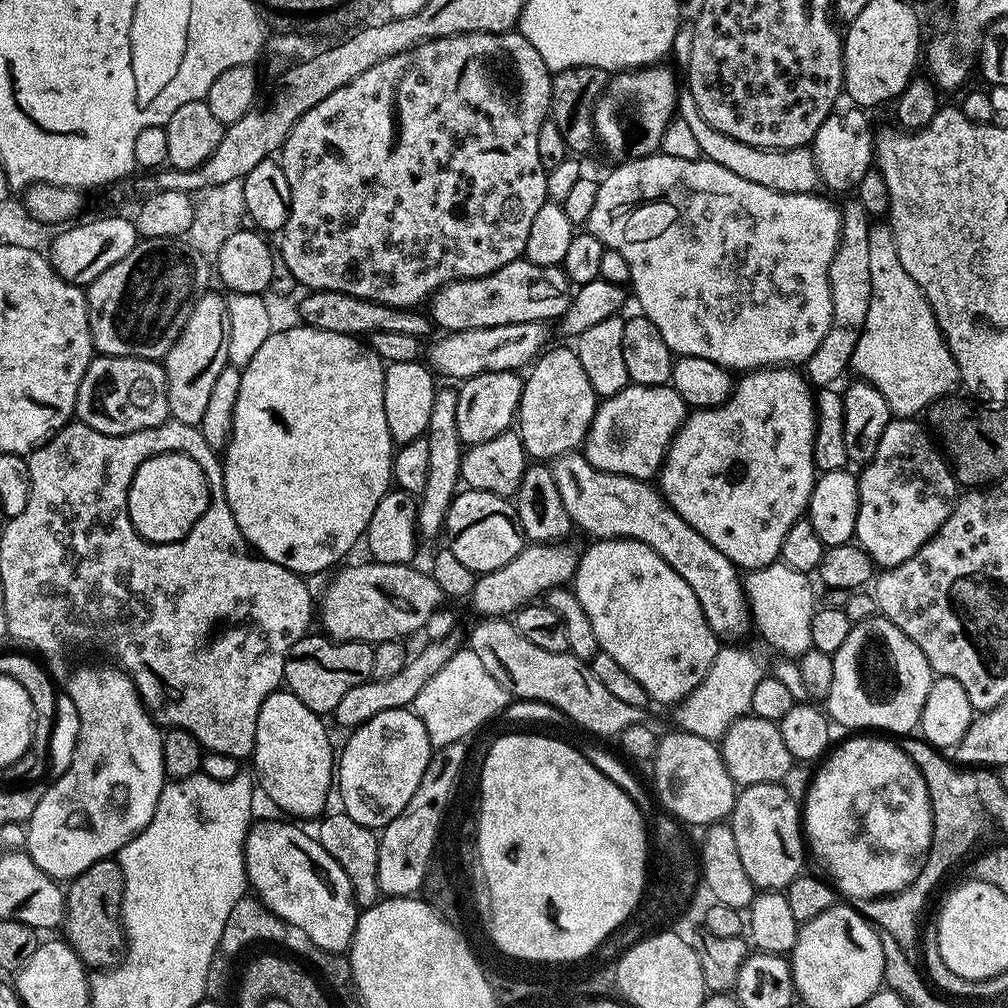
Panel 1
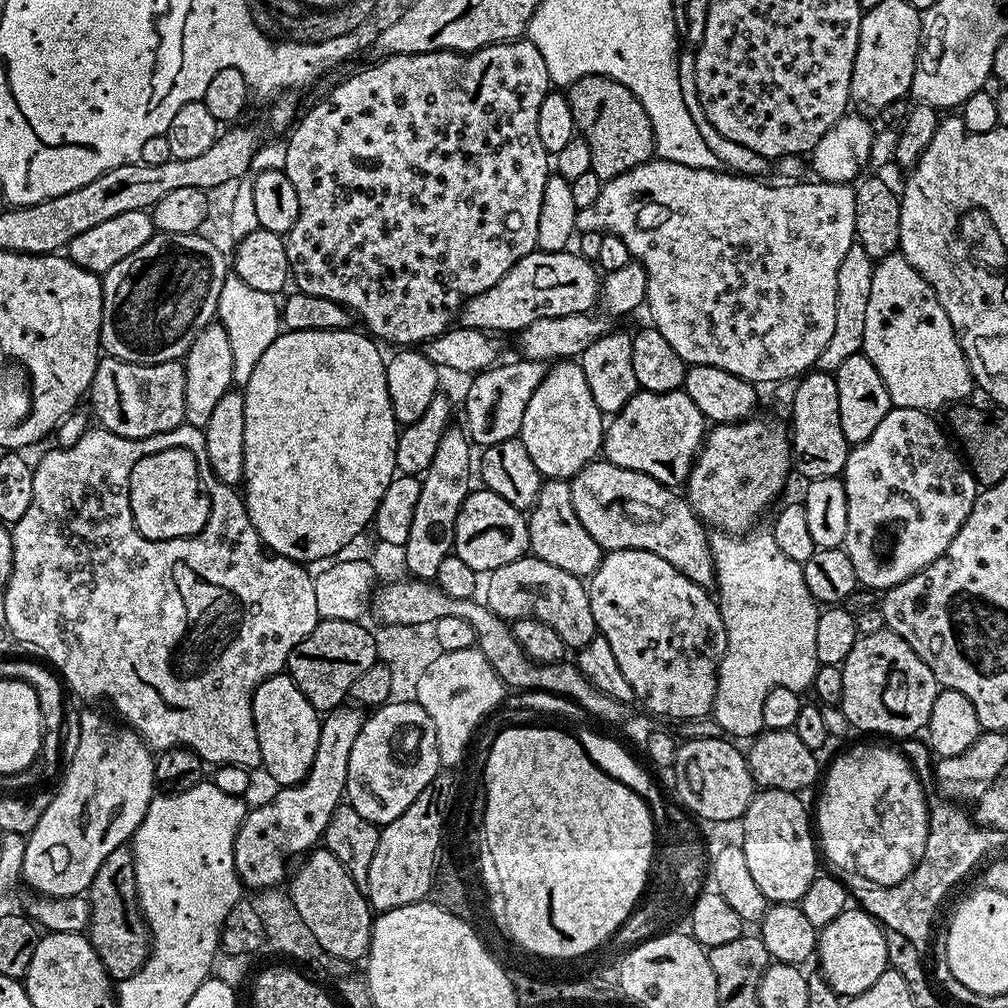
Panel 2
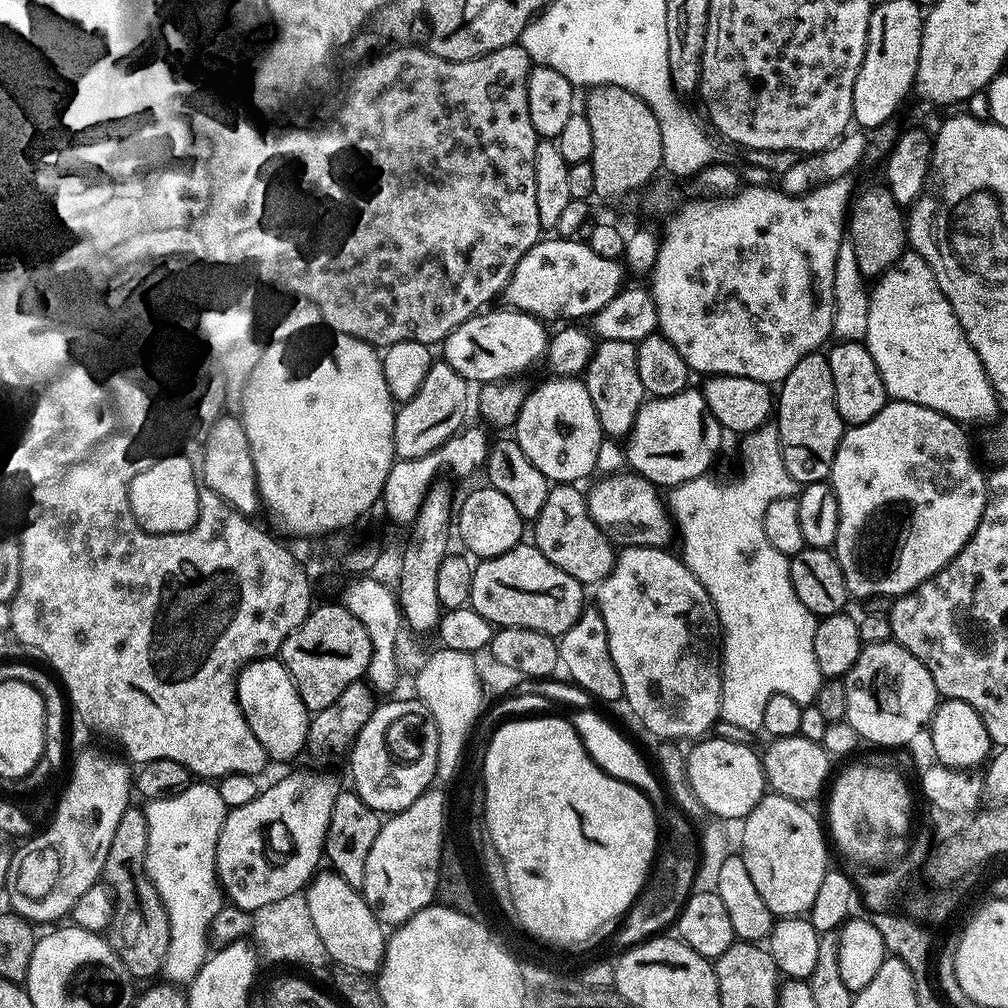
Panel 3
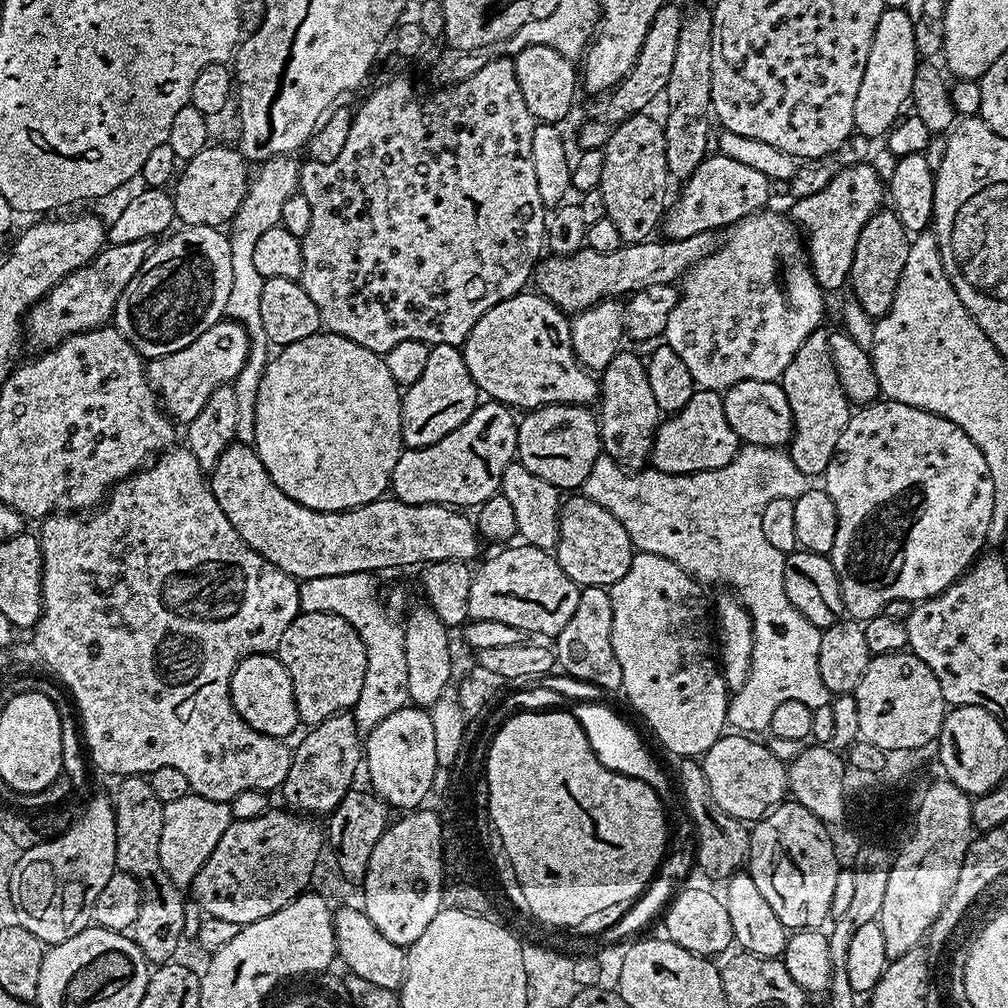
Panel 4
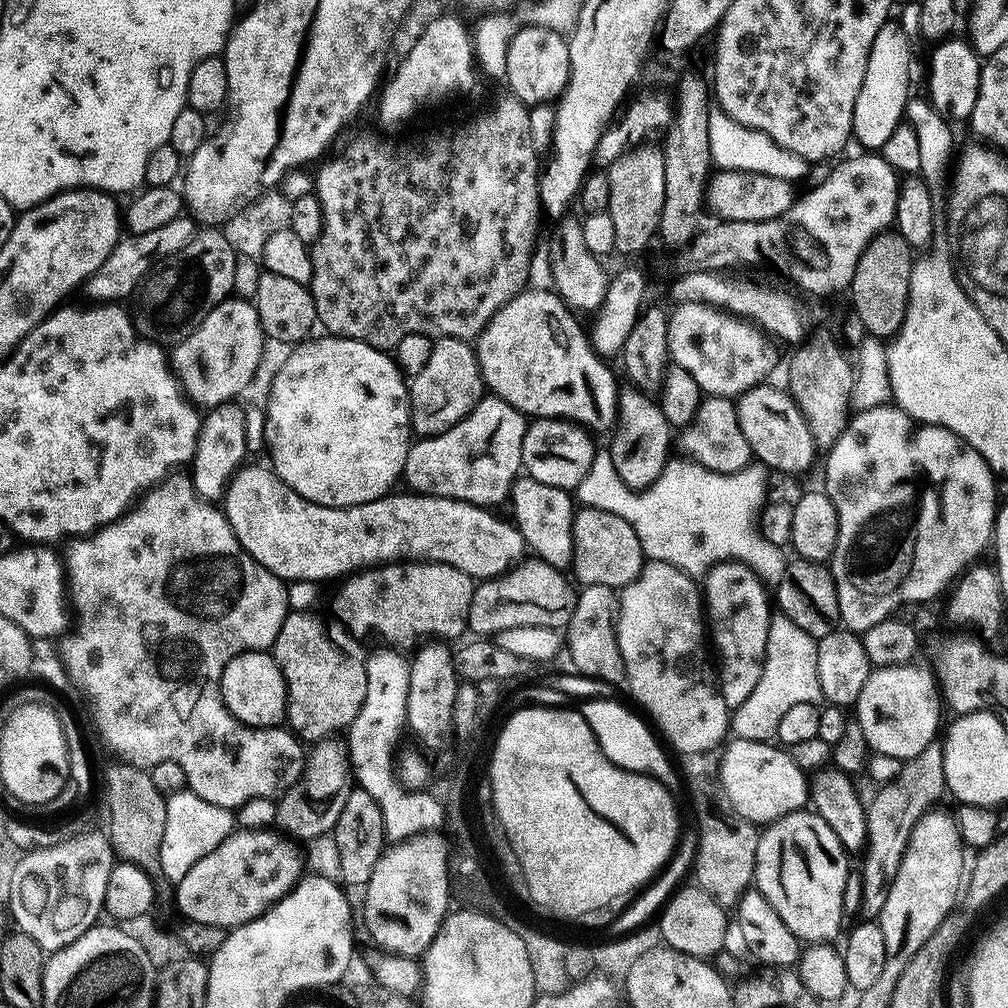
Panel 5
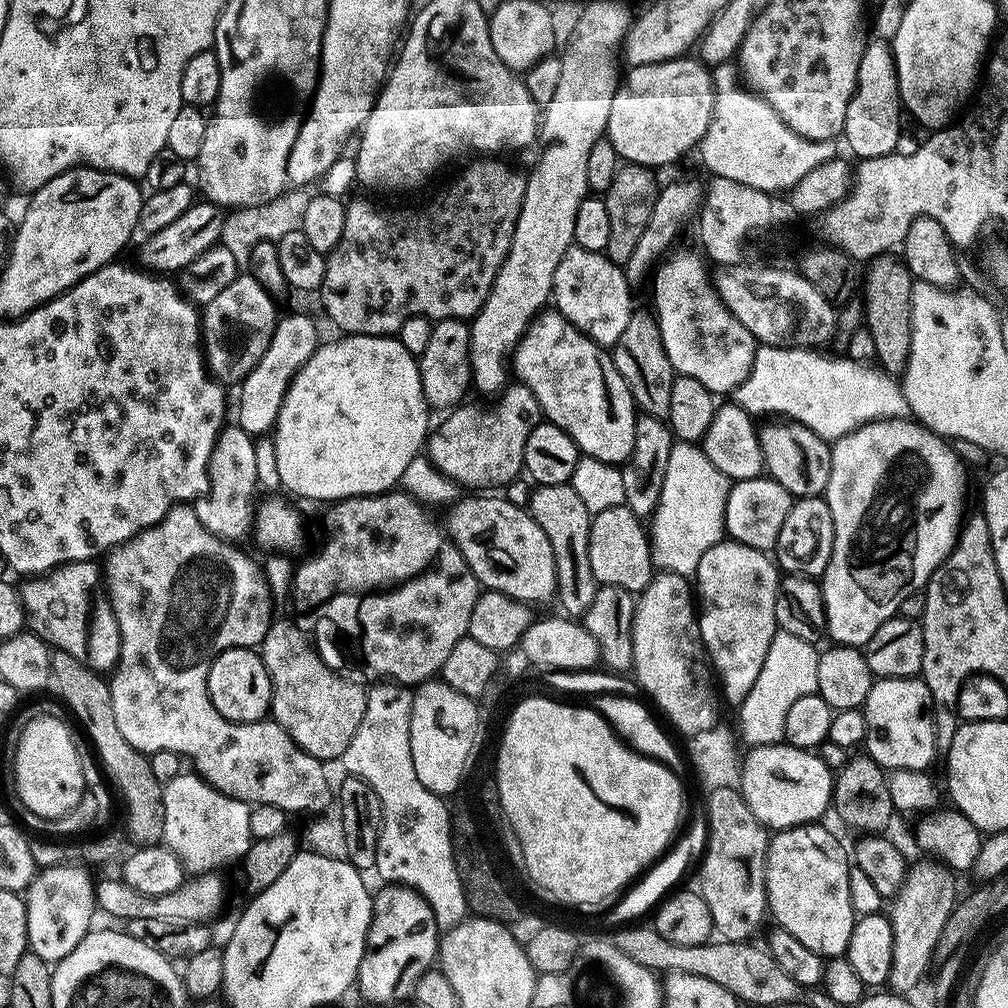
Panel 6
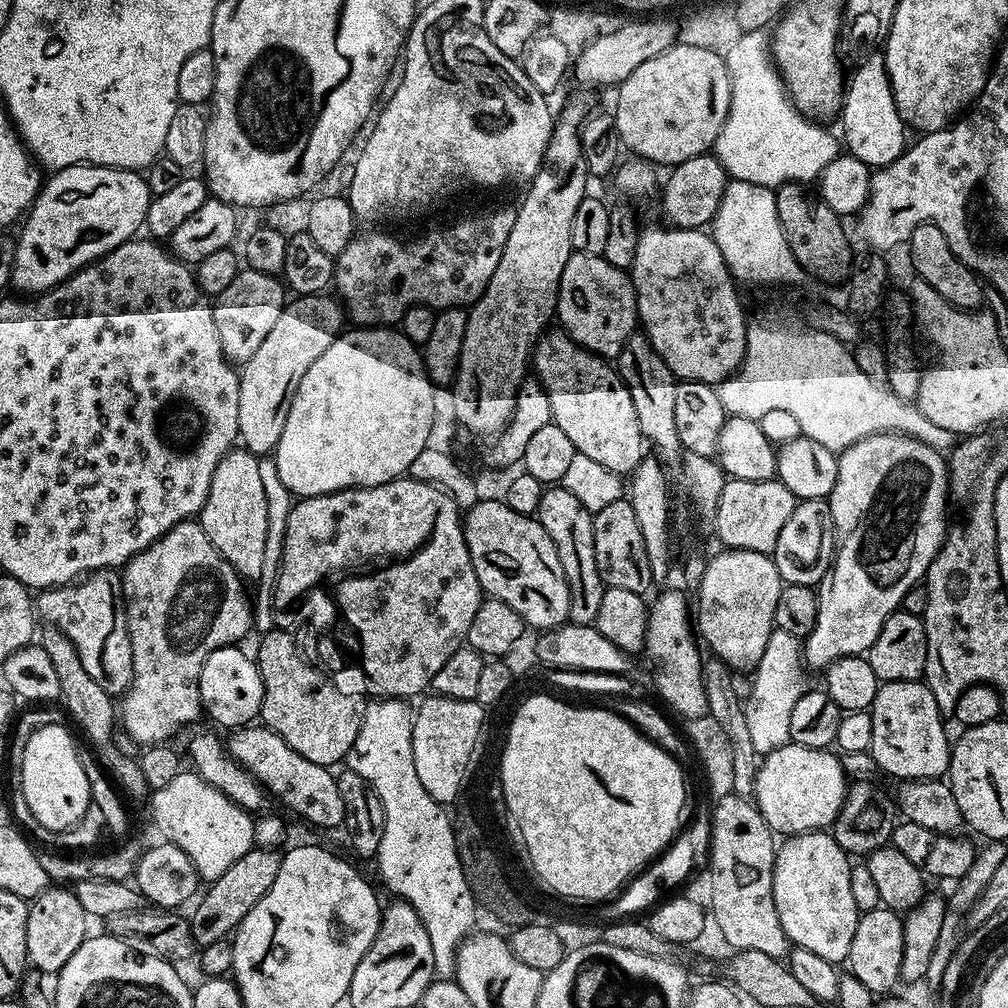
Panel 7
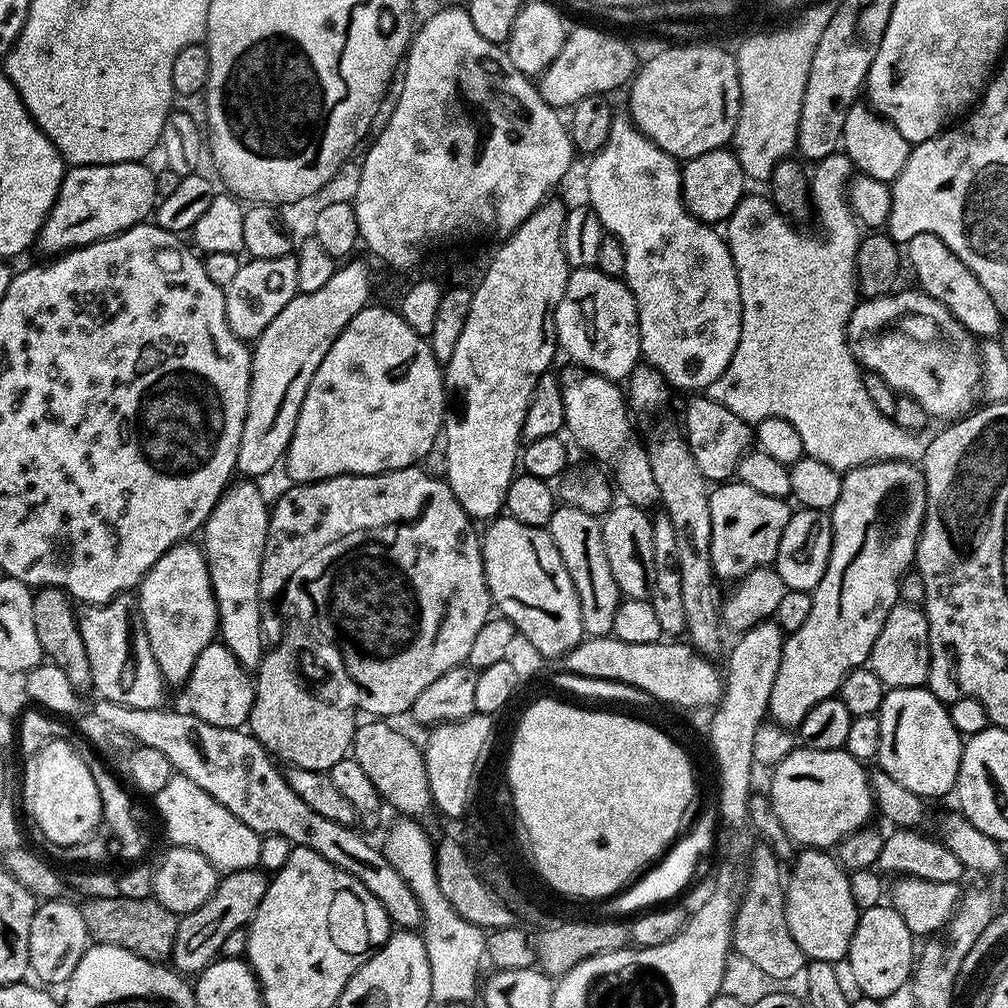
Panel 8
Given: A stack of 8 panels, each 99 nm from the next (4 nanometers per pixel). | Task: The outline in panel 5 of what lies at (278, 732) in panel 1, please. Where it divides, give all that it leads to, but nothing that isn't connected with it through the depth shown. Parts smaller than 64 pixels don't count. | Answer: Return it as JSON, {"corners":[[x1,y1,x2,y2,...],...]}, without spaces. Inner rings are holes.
{"corners":[[267,651,240,652,230,658,220,675,220,699,228,708,228,713,251,728,270,728,285,719,287,696,284,675,280,667]]}

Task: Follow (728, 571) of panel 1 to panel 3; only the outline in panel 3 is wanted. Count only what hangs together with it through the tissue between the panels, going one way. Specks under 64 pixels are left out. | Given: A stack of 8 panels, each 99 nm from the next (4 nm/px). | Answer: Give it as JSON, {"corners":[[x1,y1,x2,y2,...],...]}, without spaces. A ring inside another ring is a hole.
{"corners":[[608,474,600,480,592,489,587,489,586,499,588,509,598,527,608,535,608,539,616,546,627,546,630,548,664,548,667,540,674,536,674,525,671,515,662,499,661,493,656,485,649,480,635,474]]}

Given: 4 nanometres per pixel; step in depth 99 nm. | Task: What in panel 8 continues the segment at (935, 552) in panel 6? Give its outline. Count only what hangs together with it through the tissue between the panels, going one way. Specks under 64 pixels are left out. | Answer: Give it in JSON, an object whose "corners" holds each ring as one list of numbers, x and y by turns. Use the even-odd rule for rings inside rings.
{"corners":[[876,460,872,464,863,464,857,468,849,468,847,472,843,473,840,481,838,502,830,509,832,518,832,553,830,554,830,562,826,566,826,574,822,574,822,582,818,582,818,586,811,591,812,605,810,606,810,618,806,618,806,622,802,622,802,626,798,626,798,630,787,633,784,641,782,662,778,670,778,678,774,678,774,686,770,694,768,710,771,719,779,724,781,728,789,730,799,729,802,718,804,718,818,702,833,699,833,697,839,693,842,682,852,673,852,669,869,663,872,647,878,638,878,634,882,630,886,614,898,603,900,578,913,567,916,559,916,544,920,540,920,527,924,521,925,510,926,482,924,481,924,474,911,460]]}

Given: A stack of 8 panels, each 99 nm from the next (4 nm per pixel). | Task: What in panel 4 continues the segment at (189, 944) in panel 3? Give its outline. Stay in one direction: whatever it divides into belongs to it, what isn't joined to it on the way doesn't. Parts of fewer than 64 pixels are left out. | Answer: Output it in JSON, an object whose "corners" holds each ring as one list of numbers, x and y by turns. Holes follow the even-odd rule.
{"corners":[[189,794,178,798,178,802,170,802,164,806,164,821,162,822,162,842,160,843,160,861,166,870,166,874,178,886,191,885,192,880,198,874,198,870,210,858,214,846,218,846,218,838,227,830,233,822,231,807,223,800,211,800,195,794]]}

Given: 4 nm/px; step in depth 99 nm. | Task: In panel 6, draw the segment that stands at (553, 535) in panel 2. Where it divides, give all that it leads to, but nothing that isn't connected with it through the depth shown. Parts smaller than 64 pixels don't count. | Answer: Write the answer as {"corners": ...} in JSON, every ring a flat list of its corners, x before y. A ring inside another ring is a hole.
{"corners":[[615,504,610,510,602,510,591,517,588,550,590,570,594,570,597,585,614,586,639,594,652,580,652,545,645,525,643,528,640,524,643,524,641,517,635,516,624,504]]}

